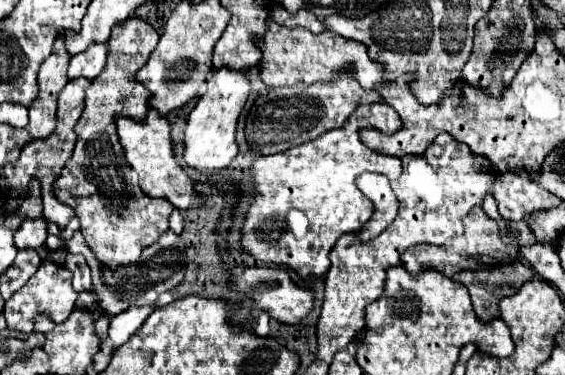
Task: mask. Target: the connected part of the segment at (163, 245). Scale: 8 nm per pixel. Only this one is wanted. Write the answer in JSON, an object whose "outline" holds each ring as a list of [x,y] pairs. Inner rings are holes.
{"outline":[[[80,230],[74,232],[71,240],[68,241],[57,235],[48,234],[45,246],[50,251],[55,251],[65,245],[71,253],[83,254],[87,258],[87,264],[91,266],[93,286],[91,286],[91,290],[85,290],[79,294],[75,308],[83,308],[87,312],[93,312],[95,320],[101,318],[103,314],[109,314],[109,316],[119,314],[119,312],[127,310],[129,306],[151,306],[159,294],[175,290],[183,282],[183,276],[185,276],[185,244],[181,242],[181,238],[175,232],[169,232],[169,230],[143,250],[137,264],[119,266],[115,270],[109,270],[103,262],[99,262],[93,256],[93,252],[85,244]]]}

